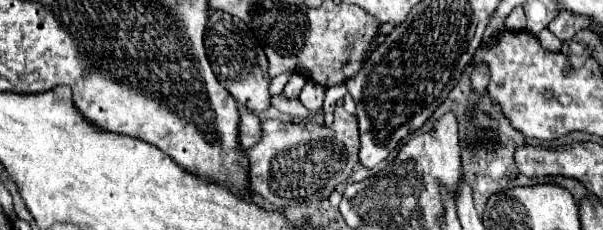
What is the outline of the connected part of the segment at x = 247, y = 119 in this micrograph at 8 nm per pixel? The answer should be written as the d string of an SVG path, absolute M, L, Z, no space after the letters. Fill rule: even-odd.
M239 106L239 114L239 144L243 148L251 148L261 136L261 120L245 106Z

